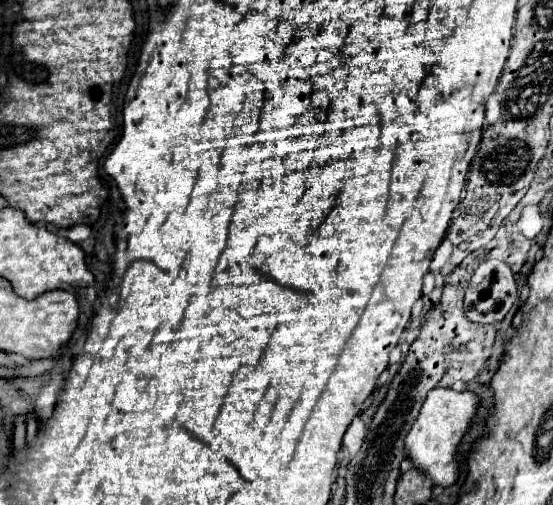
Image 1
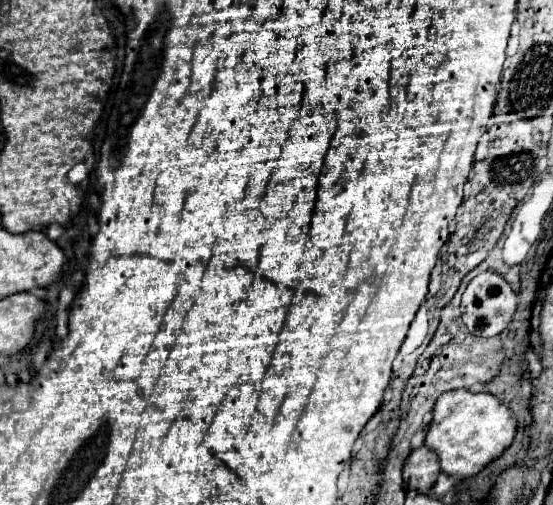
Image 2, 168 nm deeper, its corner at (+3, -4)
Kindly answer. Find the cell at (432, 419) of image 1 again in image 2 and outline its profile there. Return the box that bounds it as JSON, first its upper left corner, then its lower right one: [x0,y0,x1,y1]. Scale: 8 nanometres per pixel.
[425,388,517,480]

